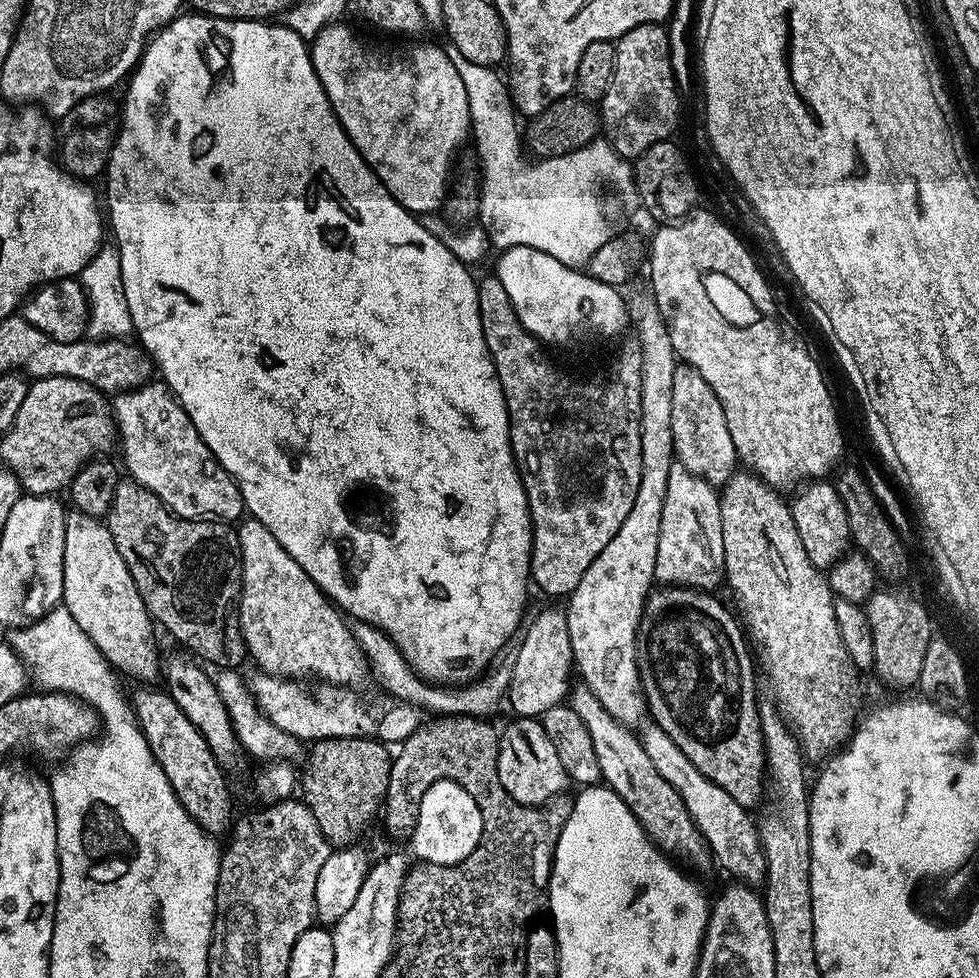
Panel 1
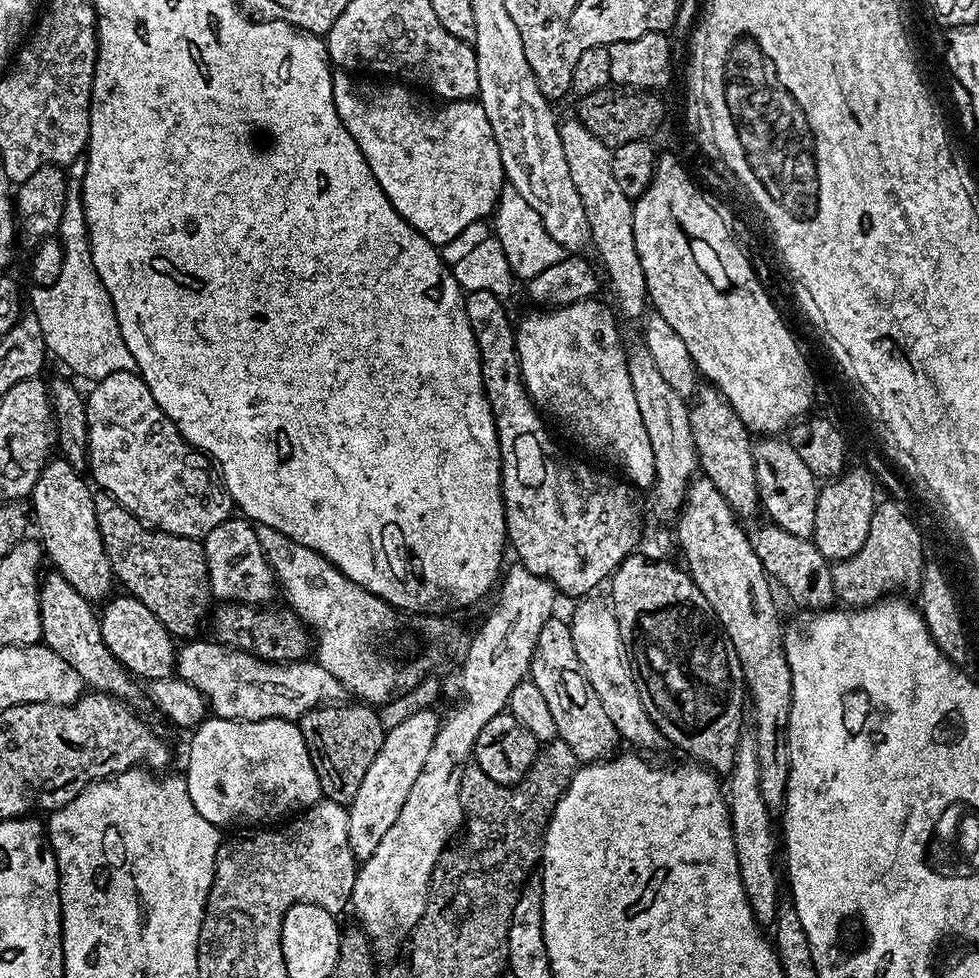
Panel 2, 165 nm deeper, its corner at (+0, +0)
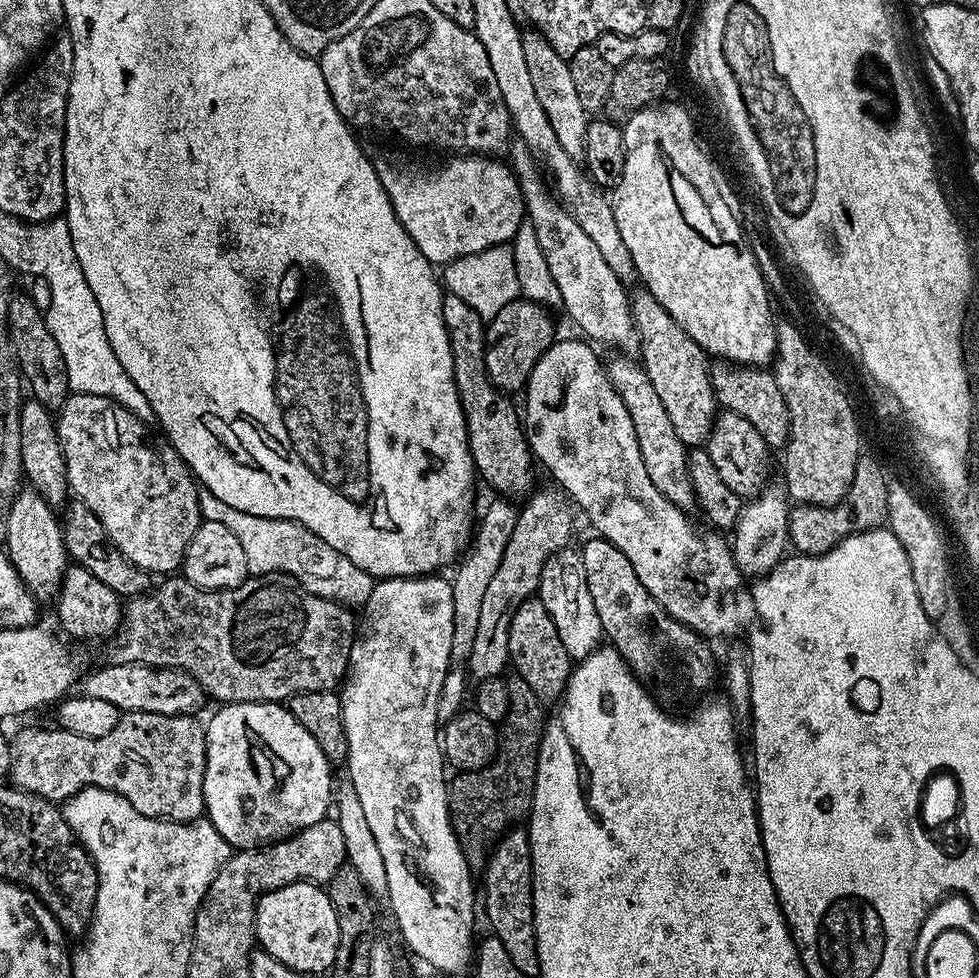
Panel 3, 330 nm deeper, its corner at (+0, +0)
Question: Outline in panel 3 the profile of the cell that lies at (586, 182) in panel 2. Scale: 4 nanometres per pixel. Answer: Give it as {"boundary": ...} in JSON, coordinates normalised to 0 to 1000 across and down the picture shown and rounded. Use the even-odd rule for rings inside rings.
{"boundary":[[[539,32],[534,34],[533,51],[537,55],[537,72],[541,72],[541,84],[545,88],[545,96],[550,96],[550,104],[554,104],[558,121],[562,121],[562,129],[566,129],[566,137],[569,138],[574,153],[578,153],[578,157],[583,160],[596,161],[603,117],[590,100],[580,61],[570,56],[566,47],[562,47],[562,43],[558,43],[558,39],[551,33]]]}

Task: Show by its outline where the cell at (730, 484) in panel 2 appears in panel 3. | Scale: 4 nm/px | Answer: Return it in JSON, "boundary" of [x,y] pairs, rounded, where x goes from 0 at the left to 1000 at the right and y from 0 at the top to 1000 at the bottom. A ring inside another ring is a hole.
{"boundary":[[[654,297],[651,303],[647,302],[644,310],[650,336],[654,338],[653,367],[676,410],[688,441],[700,456],[718,455],[727,445],[727,433],[733,424],[724,365],[661,297]]]}

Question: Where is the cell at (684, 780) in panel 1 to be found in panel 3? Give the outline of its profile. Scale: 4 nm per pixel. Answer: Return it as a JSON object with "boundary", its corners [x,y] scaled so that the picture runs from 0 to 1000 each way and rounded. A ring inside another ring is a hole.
{"boundary":[[[587,559],[575,560],[558,571],[552,588],[550,612],[554,620],[558,620],[562,632],[566,632],[570,652],[574,652],[574,661],[578,661],[585,676],[594,676],[614,662],[617,650],[615,636],[611,636],[611,624],[607,624],[603,599],[599,599],[599,579],[594,579],[594,571]]]}

